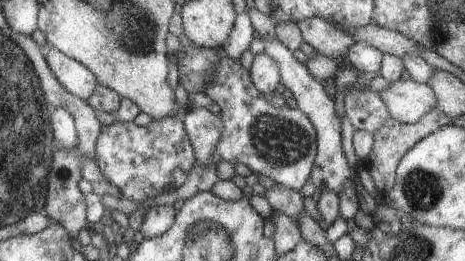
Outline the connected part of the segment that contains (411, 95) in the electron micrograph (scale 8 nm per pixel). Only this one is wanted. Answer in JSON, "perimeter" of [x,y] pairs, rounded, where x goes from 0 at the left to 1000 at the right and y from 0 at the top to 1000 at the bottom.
{"perimeter":[[[858,307],[811,352],[843,460],[862,471],[897,467],[918,421],[938,406],[931,345],[918,322]]]}

